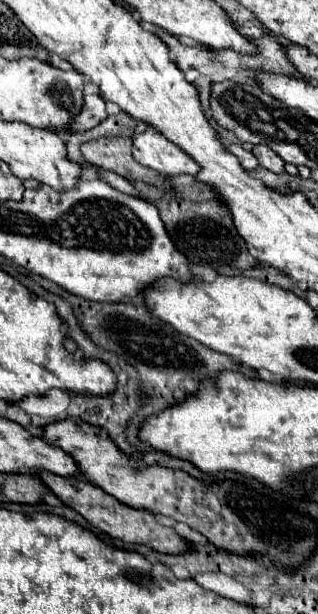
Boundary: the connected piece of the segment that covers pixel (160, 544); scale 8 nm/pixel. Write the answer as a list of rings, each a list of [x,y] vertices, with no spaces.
[[[40,471],[40,477],[52,489],[52,493],[56,497],[60,497],[66,505],[70,505],[86,521],[90,521],[92,525],[96,525],[98,529],[102,529],[104,533],[108,533],[108,535],[112,535],[112,537],[116,537],[120,541],[126,541],[126,543],[142,543],[142,545],[150,547],[152,551],[170,553],[170,555],[186,553],[190,549],[188,539],[180,537],[174,531],[174,527],[166,527],[166,525],[158,523],[152,511],[128,507],[128,505],[120,503],[116,497],[112,497],[110,493],[106,493],[100,487],[92,485],[90,481],[84,481],[84,477],[60,477],[60,475],[54,475],[54,473],[48,473],[48,471]]]

